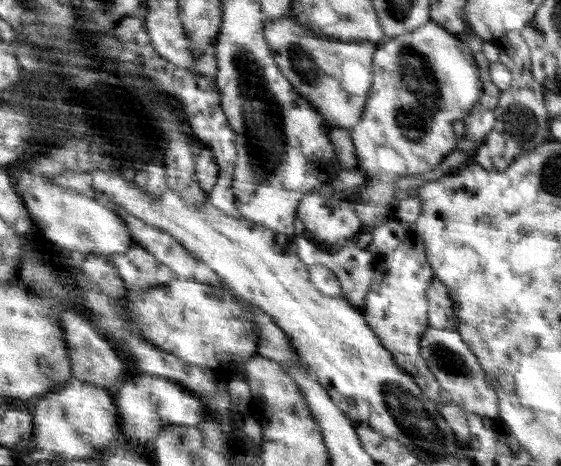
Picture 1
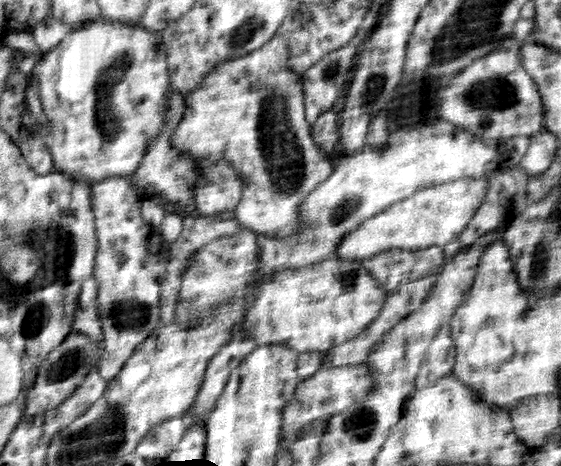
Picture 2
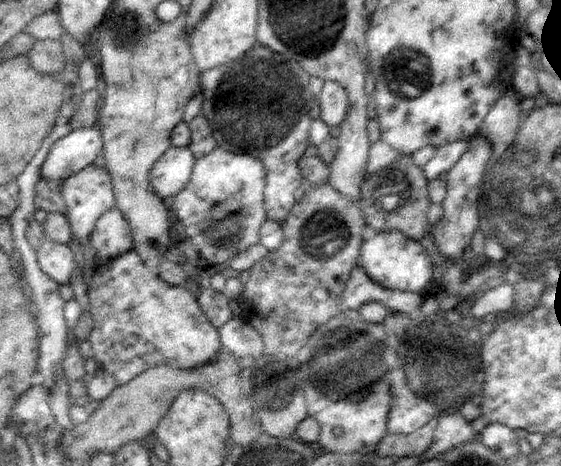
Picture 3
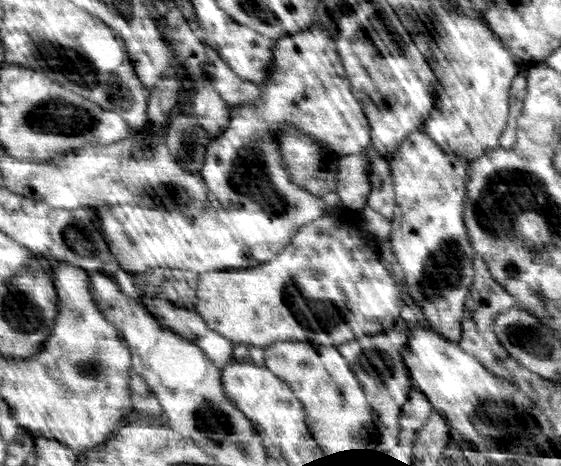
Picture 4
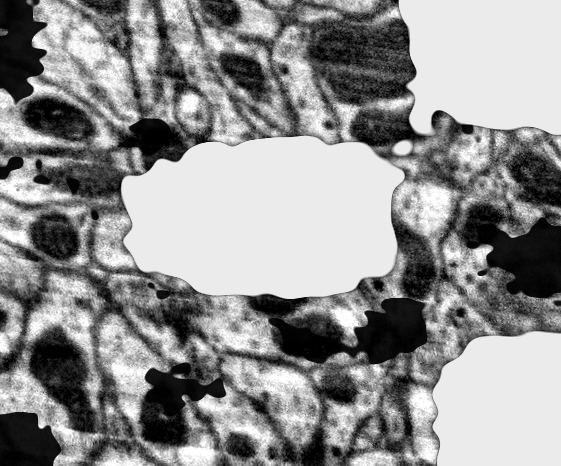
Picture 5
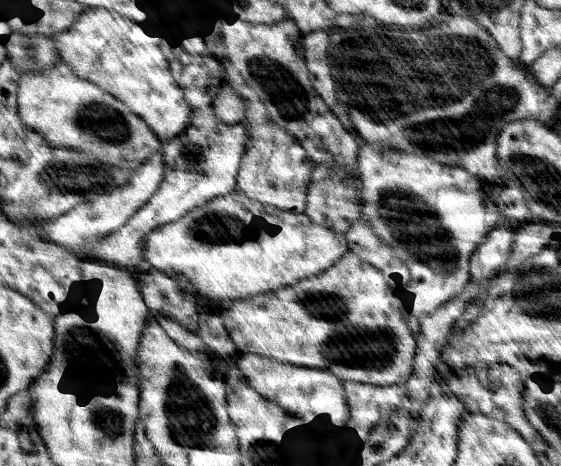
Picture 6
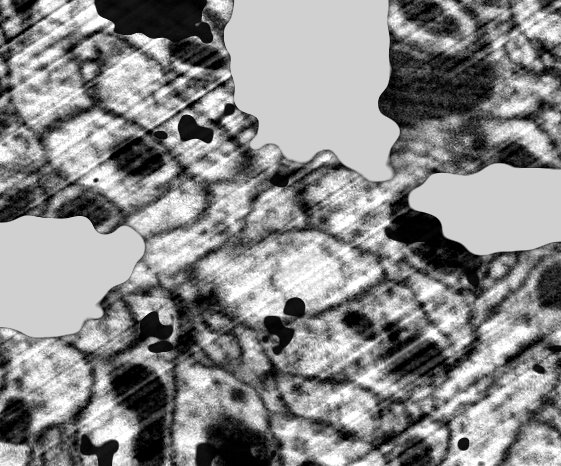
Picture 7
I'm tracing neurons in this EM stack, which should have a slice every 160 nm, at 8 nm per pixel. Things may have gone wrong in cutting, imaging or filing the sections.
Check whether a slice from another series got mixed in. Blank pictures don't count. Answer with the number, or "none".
3

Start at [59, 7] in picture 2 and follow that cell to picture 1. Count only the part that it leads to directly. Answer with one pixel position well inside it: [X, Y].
[448, 9]

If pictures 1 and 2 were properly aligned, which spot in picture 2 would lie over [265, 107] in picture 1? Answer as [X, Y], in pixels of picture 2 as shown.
[270, 93]

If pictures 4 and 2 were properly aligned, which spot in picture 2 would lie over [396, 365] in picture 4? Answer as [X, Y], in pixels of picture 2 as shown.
[172, 387]

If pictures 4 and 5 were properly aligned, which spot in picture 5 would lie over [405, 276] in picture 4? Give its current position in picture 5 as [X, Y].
[368, 301]

